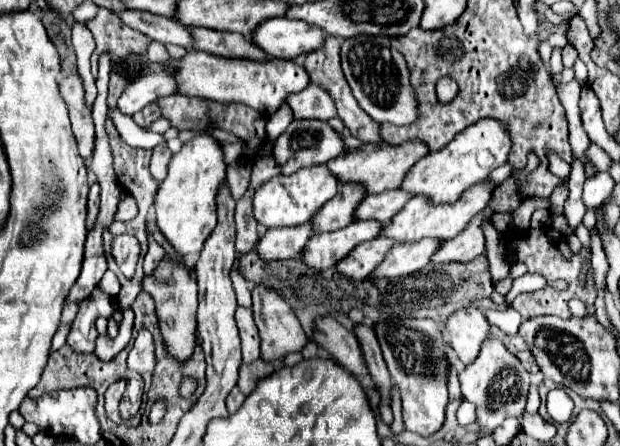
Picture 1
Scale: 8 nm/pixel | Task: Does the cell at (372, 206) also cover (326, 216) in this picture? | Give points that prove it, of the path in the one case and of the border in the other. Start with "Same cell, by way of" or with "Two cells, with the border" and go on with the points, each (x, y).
Two cells, with the border (354, 220), (354, 210), (356, 210), (356, 208), (363, 202), (363, 199), (365, 199), (367, 195)

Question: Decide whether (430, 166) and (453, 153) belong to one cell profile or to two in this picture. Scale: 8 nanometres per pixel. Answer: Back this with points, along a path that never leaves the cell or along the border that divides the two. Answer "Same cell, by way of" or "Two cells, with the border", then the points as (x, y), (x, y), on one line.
Same cell, by way of (452, 160)

